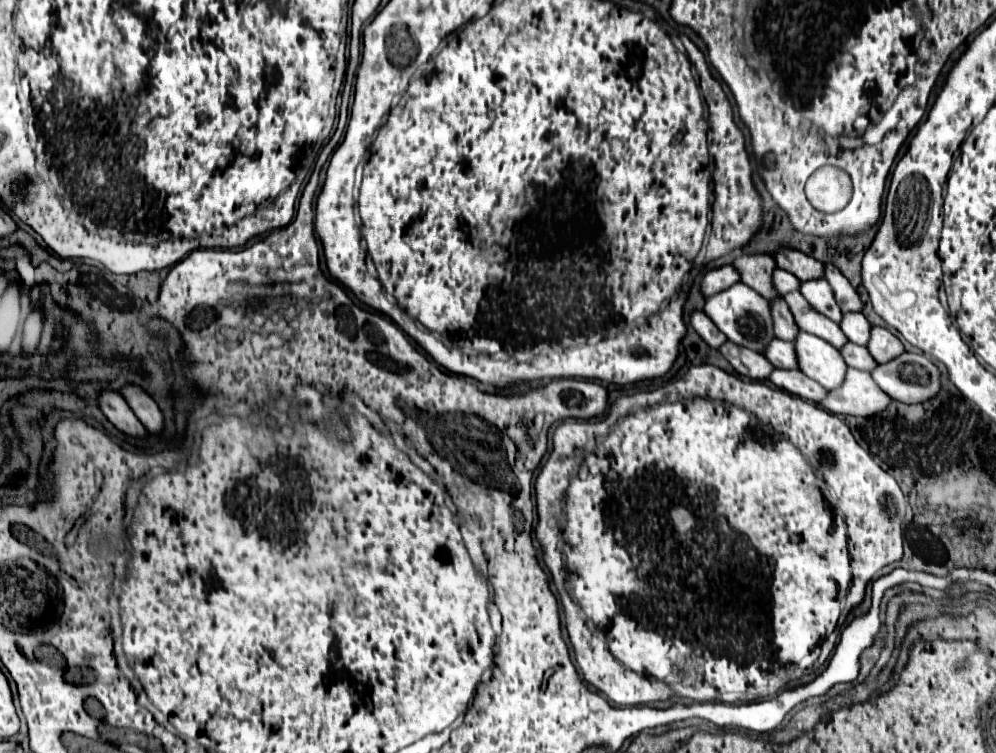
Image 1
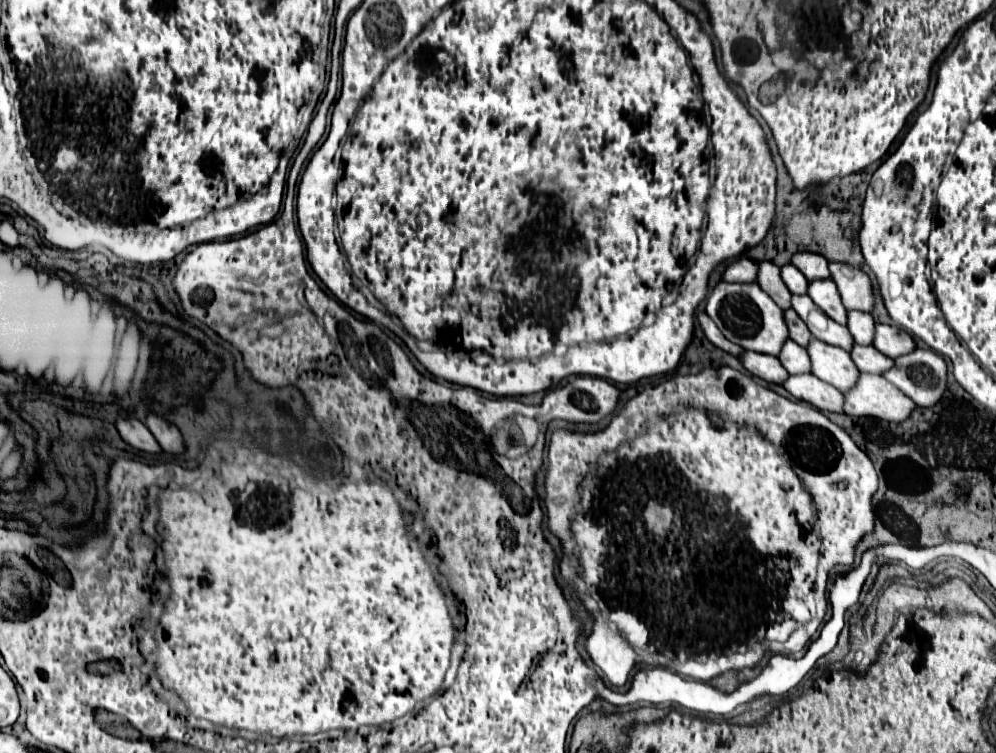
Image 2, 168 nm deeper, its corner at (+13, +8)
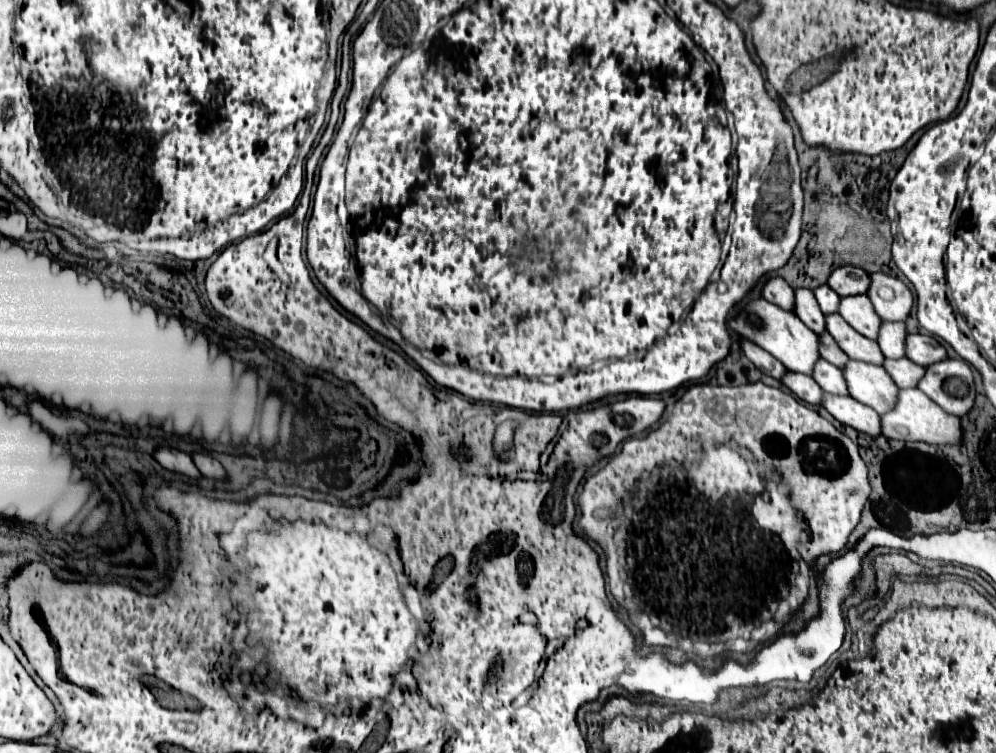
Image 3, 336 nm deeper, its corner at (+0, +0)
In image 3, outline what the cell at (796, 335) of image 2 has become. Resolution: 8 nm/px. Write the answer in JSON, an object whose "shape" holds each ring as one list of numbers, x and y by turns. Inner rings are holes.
{"shape":[[828,332,820,334,820,354,822,354,824,360,828,360,830,364,834,364,834,366,838,366,838,368,844,368,844,366,848,364,848,360,850,360,850,358,838,348,836,340,834,340]]}

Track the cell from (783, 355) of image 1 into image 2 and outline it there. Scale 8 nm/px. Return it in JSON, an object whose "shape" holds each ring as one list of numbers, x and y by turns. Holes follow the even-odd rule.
{"shape":[[785,340,783,346,781,346,781,352,779,352,779,362,783,364,783,368,789,372,789,374,803,374,803,372,809,372,809,358,805,354,805,348,799,346,797,342,793,340]]}

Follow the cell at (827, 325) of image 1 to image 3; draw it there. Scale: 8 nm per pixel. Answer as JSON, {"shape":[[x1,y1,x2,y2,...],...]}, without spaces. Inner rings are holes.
{"shape":[[840,314,826,316,826,326,828,326,828,332,834,336,834,340,838,342,838,346,852,360,862,360,862,362,878,364,878,366,884,362,884,354,878,342,862,338,862,334,858,334,846,320,842,320]]}

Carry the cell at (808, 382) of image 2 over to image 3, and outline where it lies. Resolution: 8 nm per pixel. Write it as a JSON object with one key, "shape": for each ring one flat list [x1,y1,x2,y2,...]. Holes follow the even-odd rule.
{"shape":[[826,394,822,406,844,426,852,426,858,432,864,432,868,436,880,436,882,434,882,424,880,424,880,416,860,404,854,398,844,398,844,396,834,396,834,394]]}

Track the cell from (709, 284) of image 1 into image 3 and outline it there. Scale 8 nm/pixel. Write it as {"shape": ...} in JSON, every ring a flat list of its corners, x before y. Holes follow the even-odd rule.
{"shape":[[772,278,772,280,764,286,762,296,764,296,768,302,780,306,782,310,794,312,794,290,788,286,786,280,782,280,782,278]]}

